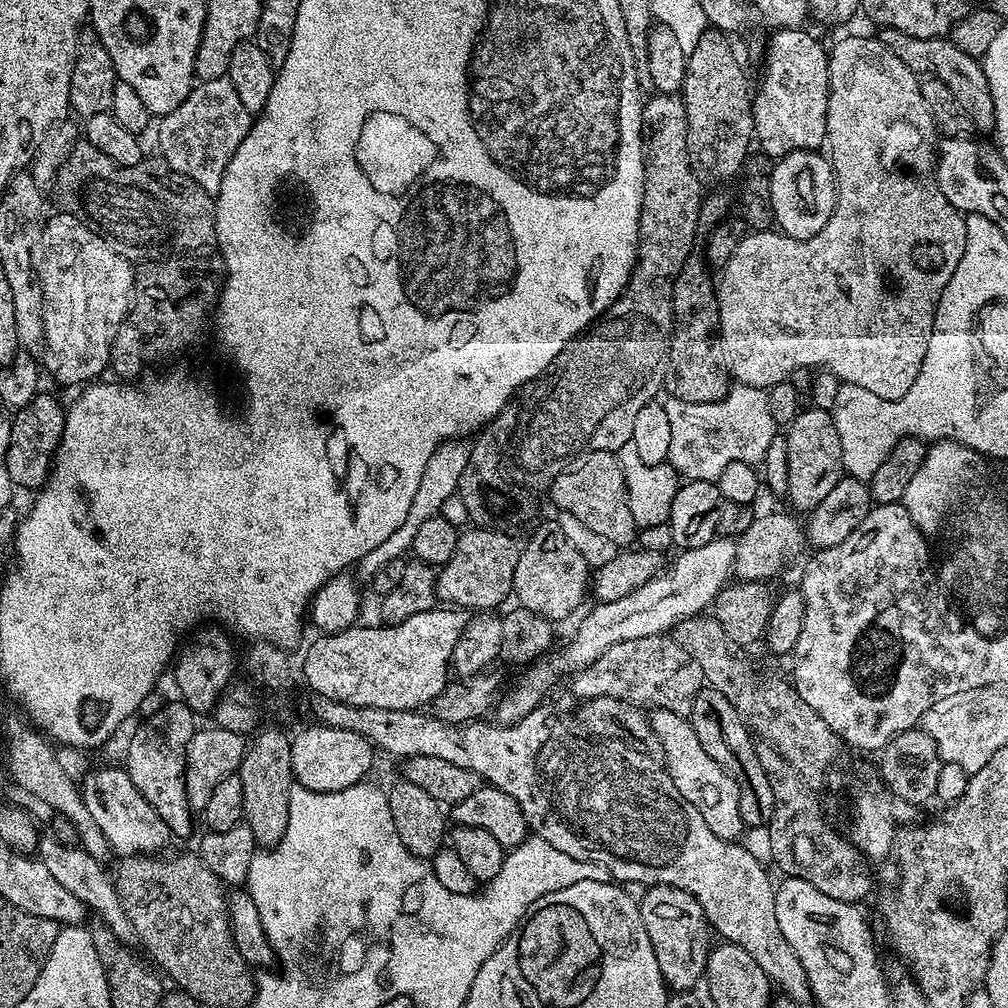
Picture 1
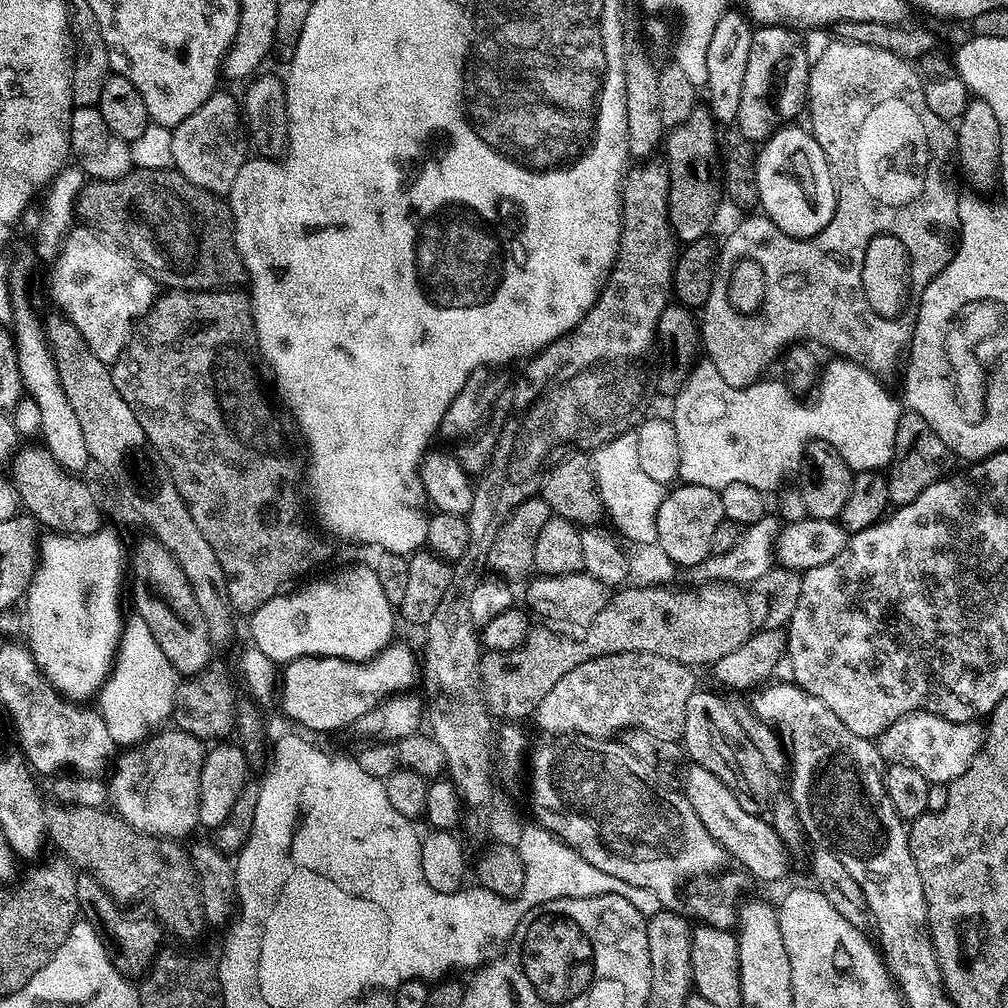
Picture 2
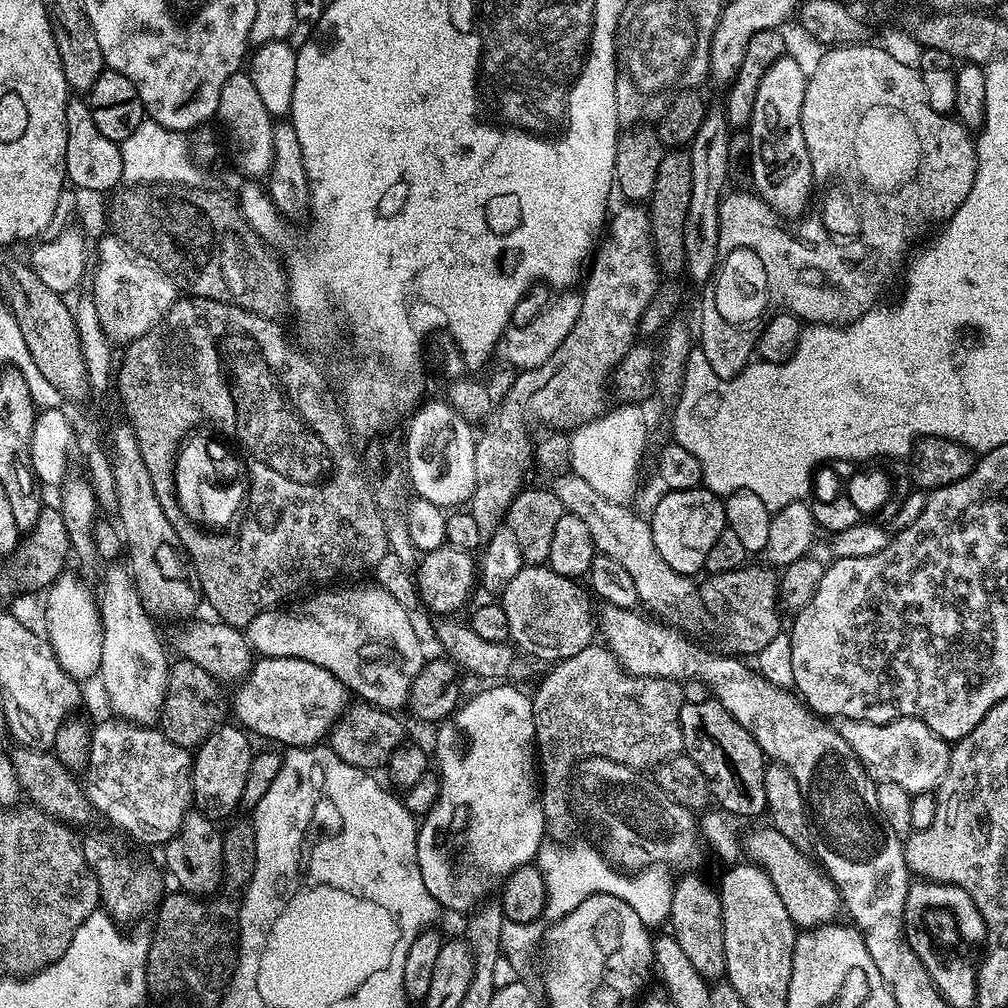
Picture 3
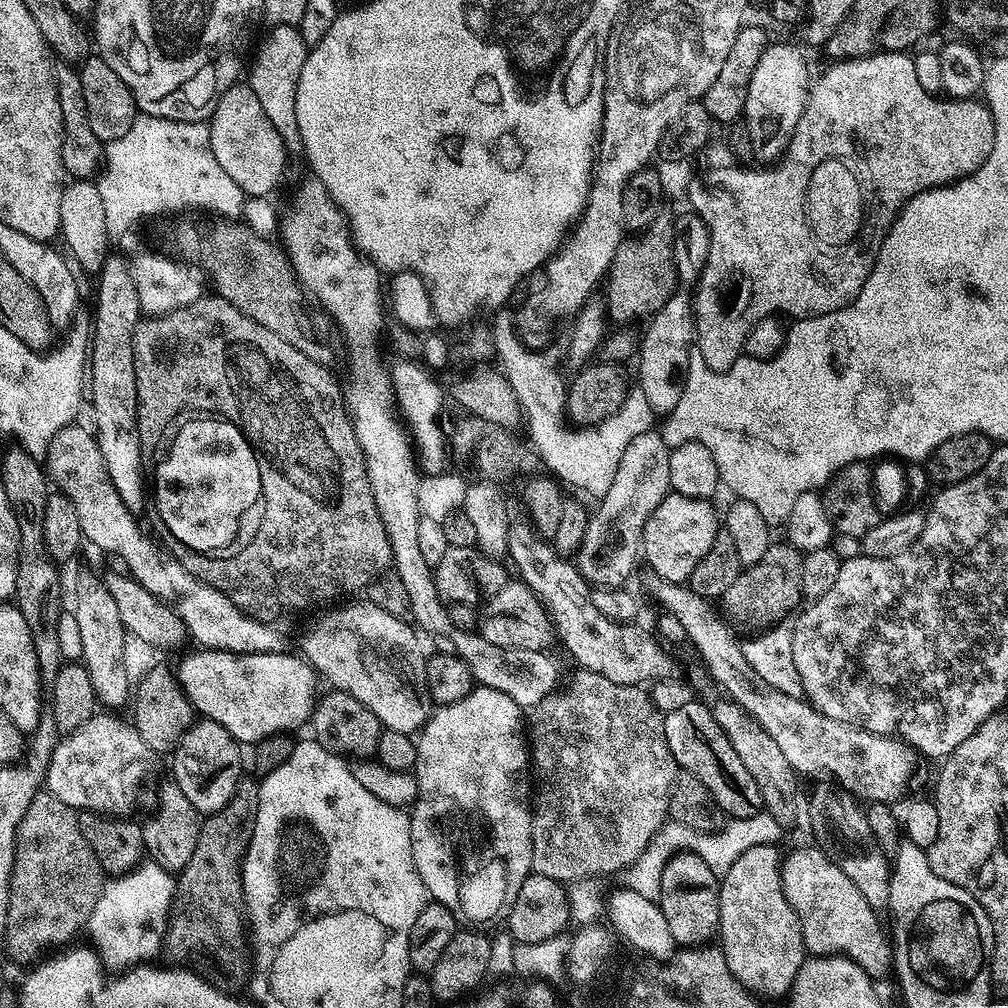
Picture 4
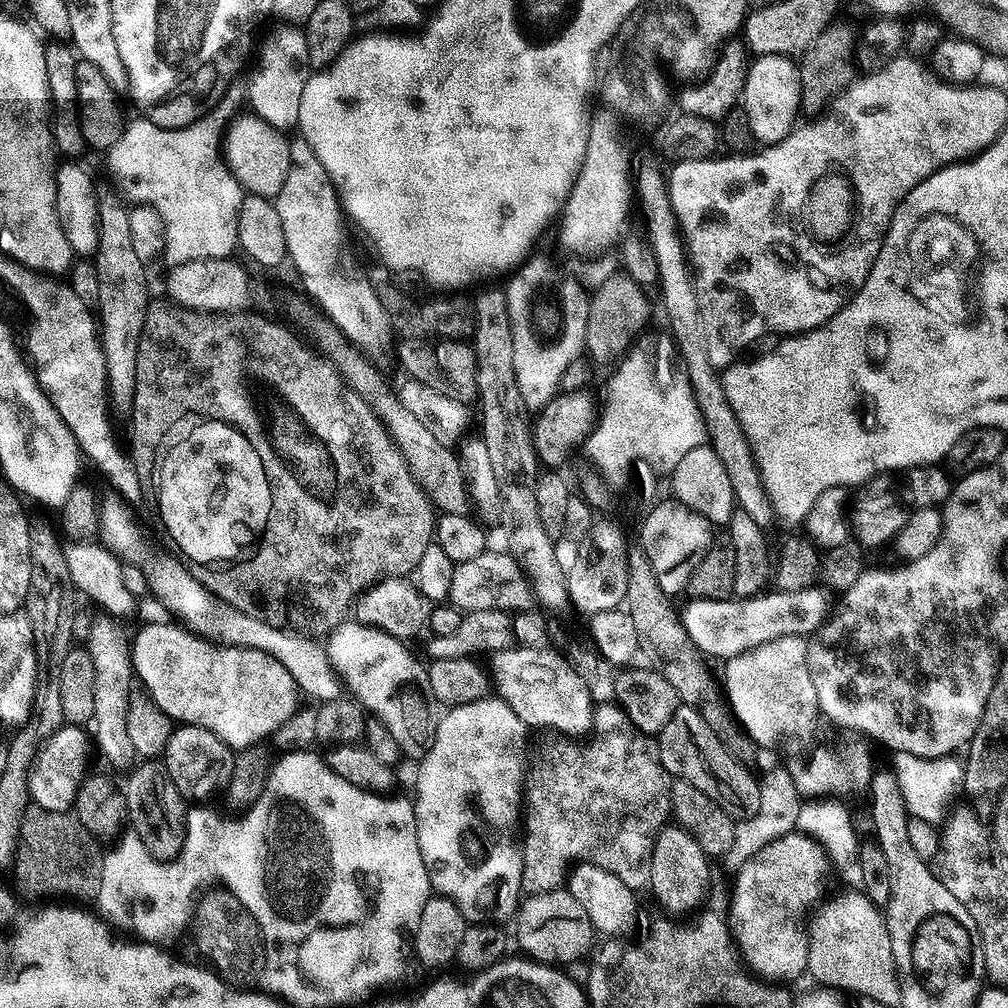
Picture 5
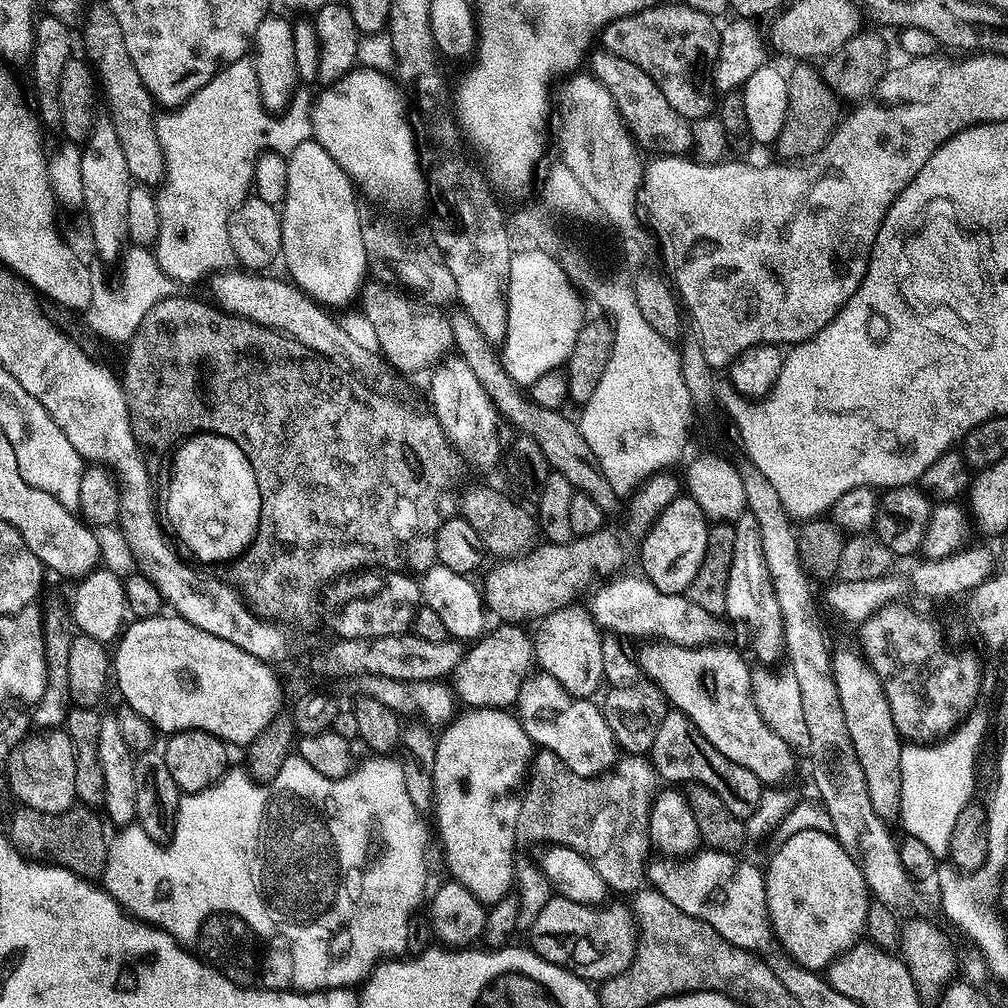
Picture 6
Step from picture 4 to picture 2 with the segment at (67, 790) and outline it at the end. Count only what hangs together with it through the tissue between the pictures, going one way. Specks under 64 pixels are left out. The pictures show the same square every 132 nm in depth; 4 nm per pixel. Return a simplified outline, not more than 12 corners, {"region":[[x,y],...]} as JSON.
{"region":[[153,735],[119,757],[110,804],[135,832],[197,831],[206,744]]}

